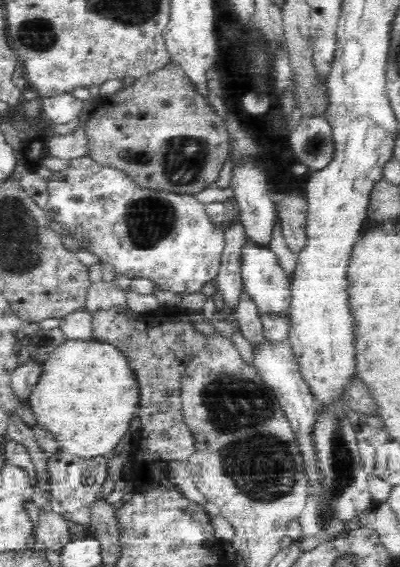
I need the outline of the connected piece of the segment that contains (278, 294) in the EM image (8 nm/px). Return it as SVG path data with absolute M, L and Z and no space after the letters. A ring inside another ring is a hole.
M253 245L245 247L243 250L243 264L241 264L242 285L245 285L247 293L251 295L253 301L257 305L261 318L270 318L270 320L287 320L289 321L289 314L291 314L291 300L293 300L290 282L287 280L287 275L279 268L276 256L269 248L257 248Z

